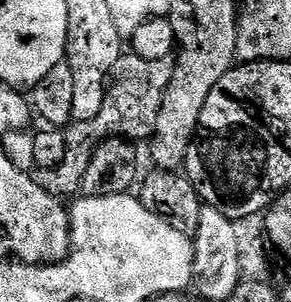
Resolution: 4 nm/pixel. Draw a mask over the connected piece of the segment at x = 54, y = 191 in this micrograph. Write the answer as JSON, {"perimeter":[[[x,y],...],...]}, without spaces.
{"perimeter":[[[133,52],[124,53],[111,69],[111,83],[107,88],[105,104],[101,104],[101,112],[97,112],[93,120],[72,121],[71,125],[63,130],[65,160],[61,160],[61,164],[53,168],[36,169],[33,174],[35,183],[45,188],[49,196],[60,200],[68,200],[67,198],[71,197],[74,199],[83,189],[89,160],[93,160],[93,152],[103,141],[107,138],[150,139],[157,128],[157,115],[161,112],[161,100],[165,100],[165,88],[169,88],[169,80],[173,76],[174,67],[175,64],[171,58],[145,60],[138,58]]]}

